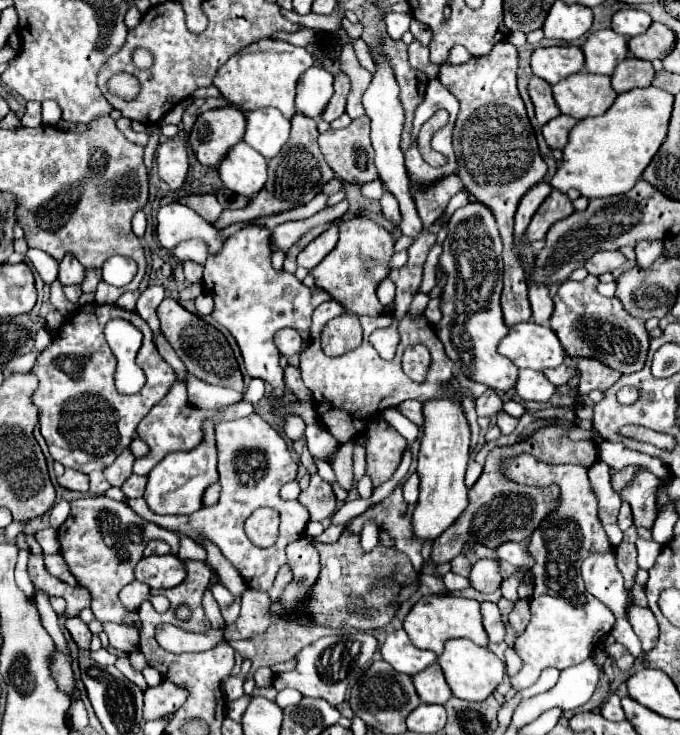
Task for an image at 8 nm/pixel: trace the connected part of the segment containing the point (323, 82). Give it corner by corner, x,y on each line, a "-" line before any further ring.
312,65
298,81
296,109
318,121
330,95
334,93
332,81
334,77
328,71
324,71
324,67

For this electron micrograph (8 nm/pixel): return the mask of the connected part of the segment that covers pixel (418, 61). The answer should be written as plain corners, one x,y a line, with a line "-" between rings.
414,39
414,41
408,45
408,57
410,57
410,65
412,65
414,69
424,71
428,77
436,77
436,75
438,75
436,65
432,67
432,63
430,63
430,59
428,59
428,47
422,45
418,39

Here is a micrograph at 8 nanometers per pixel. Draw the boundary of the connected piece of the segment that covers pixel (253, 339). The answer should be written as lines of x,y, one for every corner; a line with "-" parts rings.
248,225
234,233
234,237
228,237
222,255
208,257
202,283
204,291
214,299
212,319
232,333
240,347
246,373
266,381
272,387
268,401
276,405
282,401
286,385
284,371
278,363
280,353
272,341
272,335
282,327
308,329
314,309
328,301
330,295
318,287
304,287
286,271
274,271
270,265
268,237
270,231
260,225

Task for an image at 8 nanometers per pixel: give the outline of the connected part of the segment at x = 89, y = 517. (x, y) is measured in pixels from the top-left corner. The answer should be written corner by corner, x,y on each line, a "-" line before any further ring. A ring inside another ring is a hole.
106,495
82,497
70,505
70,517
58,529
60,555
66,559
66,565
78,583
90,591
94,617
102,623
112,621
126,625
124,619
130,611
122,605
118,593
124,585
134,581
134,567
142,559
146,543
152,539
162,539
172,547
174,555
178,555
178,537
168,529
146,523
126,503
108,499

